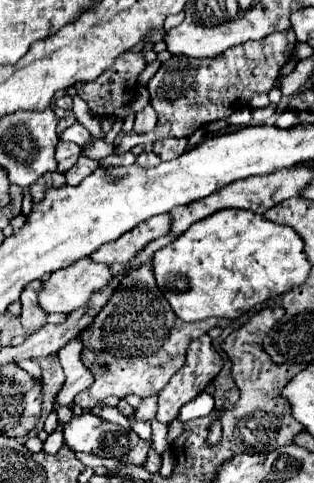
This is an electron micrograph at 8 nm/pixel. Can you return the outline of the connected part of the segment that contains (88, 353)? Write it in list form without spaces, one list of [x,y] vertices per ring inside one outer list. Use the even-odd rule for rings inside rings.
[[[151,263],[133,269],[117,287],[109,303],[99,311],[93,323],[81,333],[81,361],[95,375],[89,389],[75,397],[75,405],[83,409],[93,409],[103,399],[115,395],[123,399],[125,395],[151,397],[157,395],[169,379],[183,367],[185,351],[193,337],[205,335],[211,327],[227,327],[227,319],[203,319],[187,323],[173,315],[169,303],[157,289],[153,279]]]

